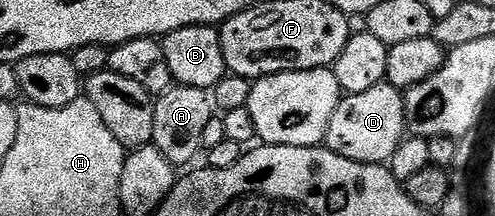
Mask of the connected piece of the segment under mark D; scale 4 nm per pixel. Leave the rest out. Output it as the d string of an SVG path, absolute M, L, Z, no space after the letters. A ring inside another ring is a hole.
M386 83L369 87L369 91L346 94L337 111L333 111L333 119L329 119L326 148L357 163L382 165L390 162L408 132L403 95L404 90Z

